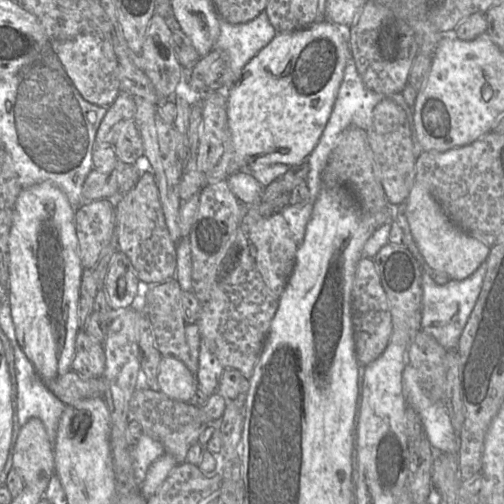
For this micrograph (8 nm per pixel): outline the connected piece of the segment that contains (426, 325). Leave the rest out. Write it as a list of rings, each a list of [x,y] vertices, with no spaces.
[[[487,261],[469,277],[437,284],[428,274],[422,275],[422,330],[431,334],[447,350],[458,348],[460,336],[482,289]]]

